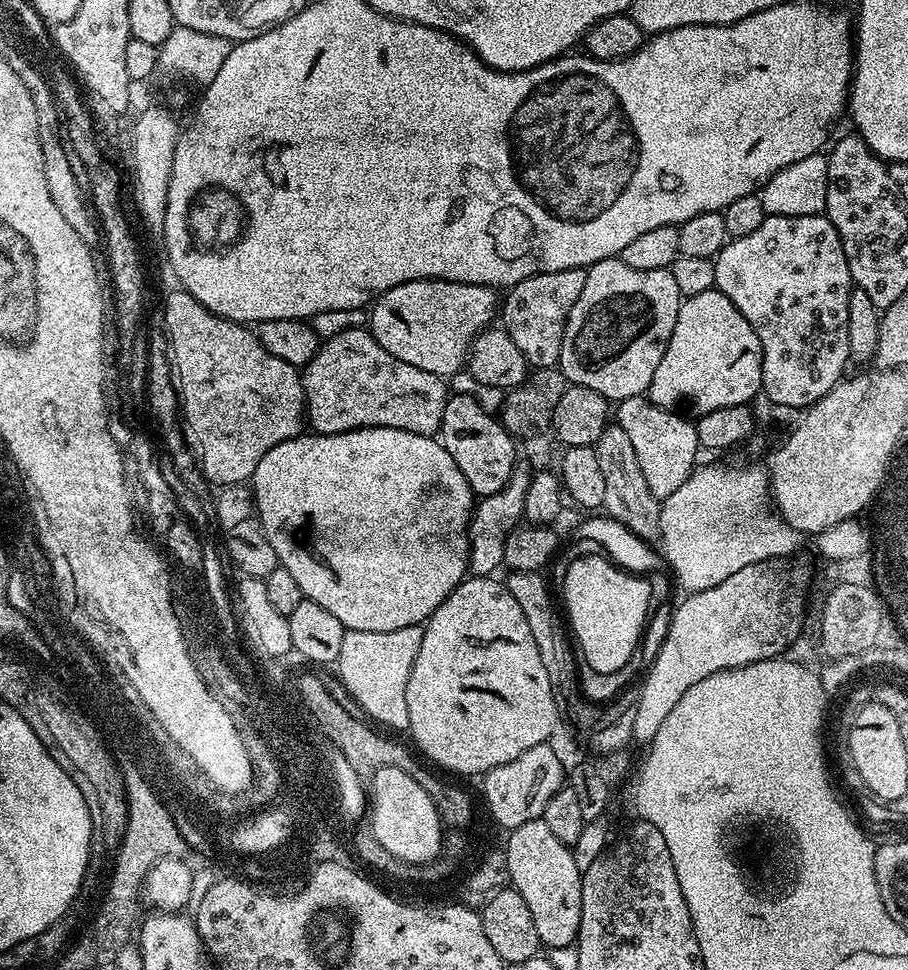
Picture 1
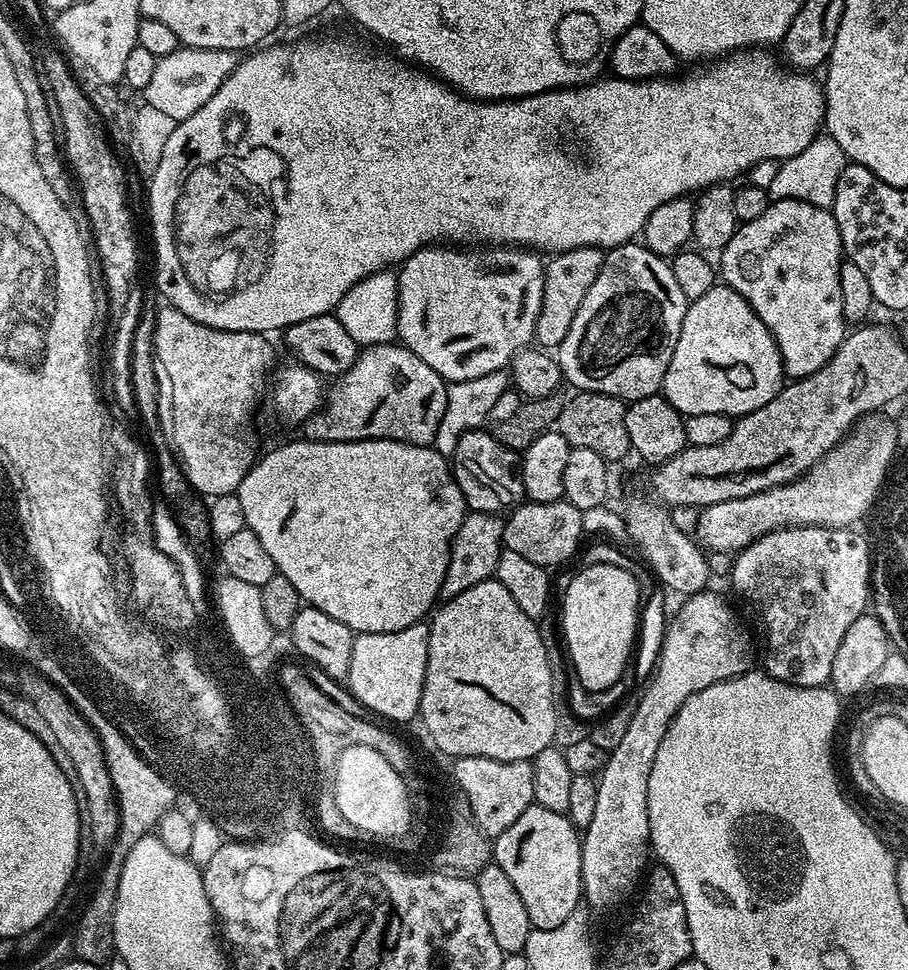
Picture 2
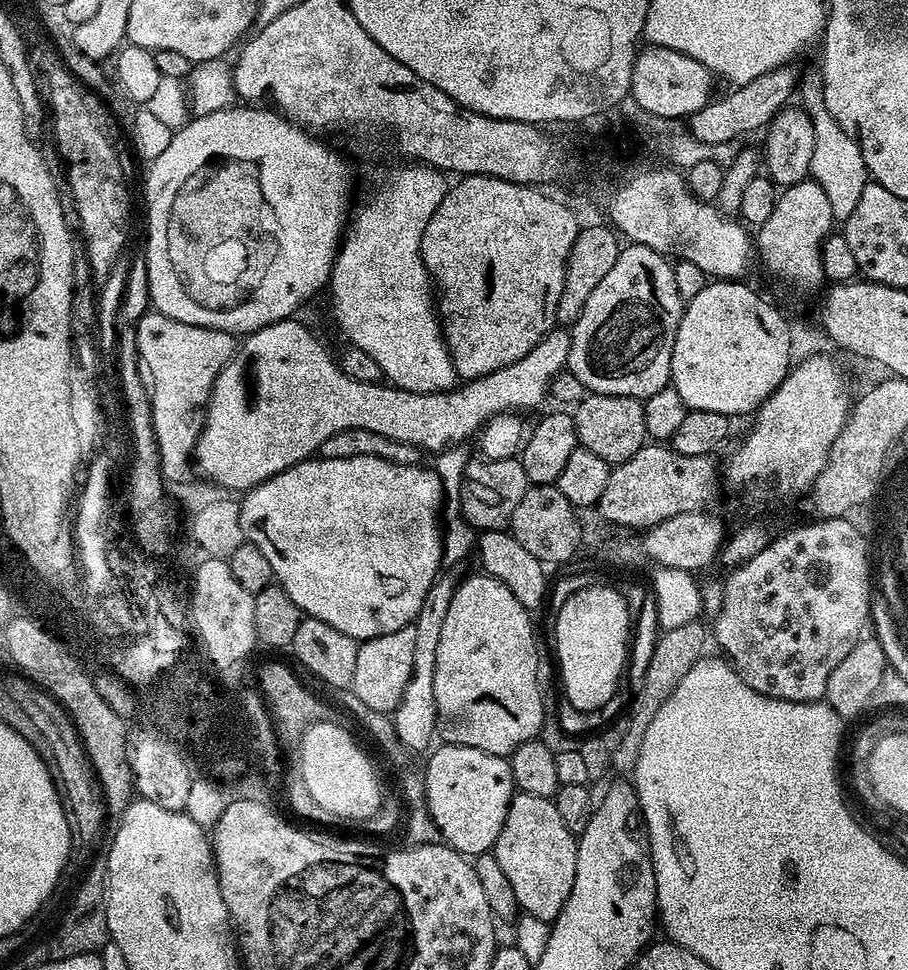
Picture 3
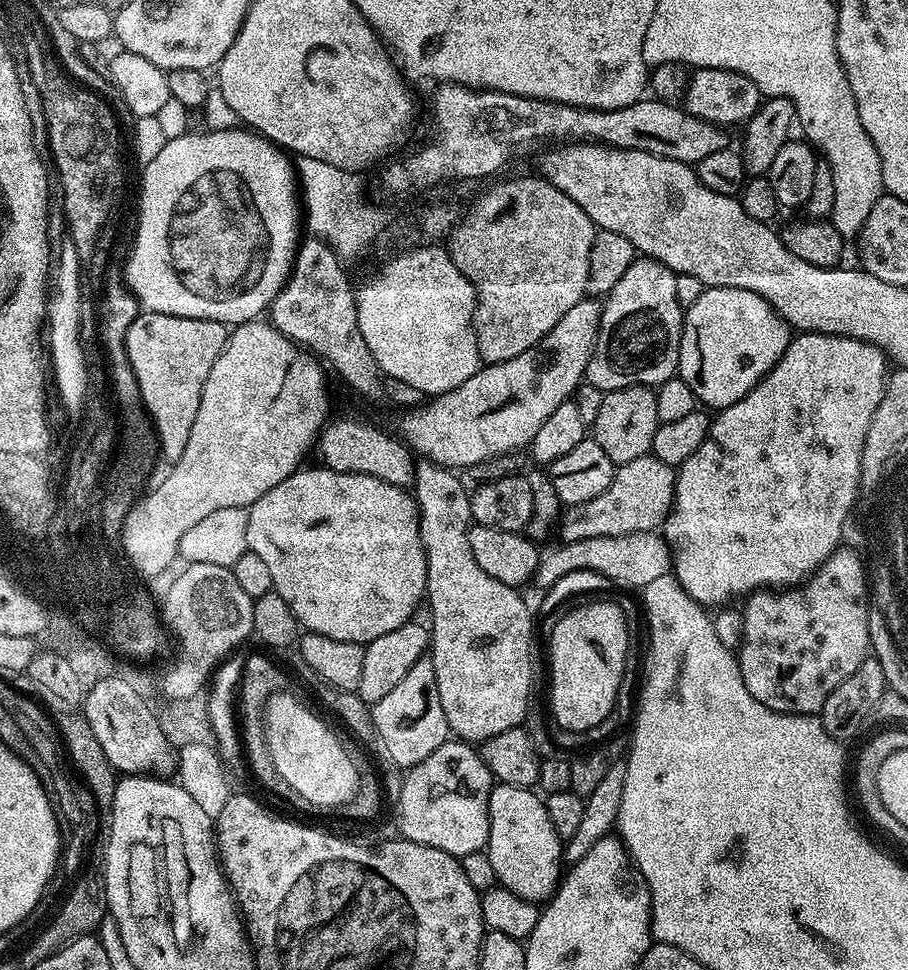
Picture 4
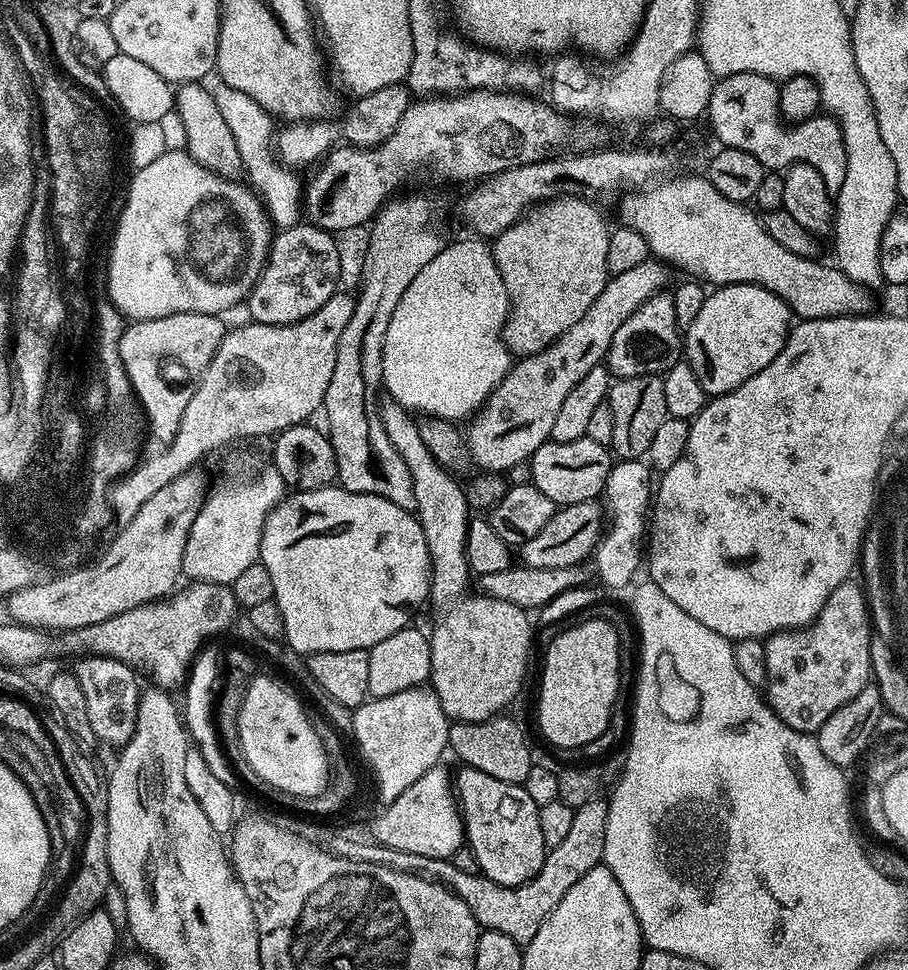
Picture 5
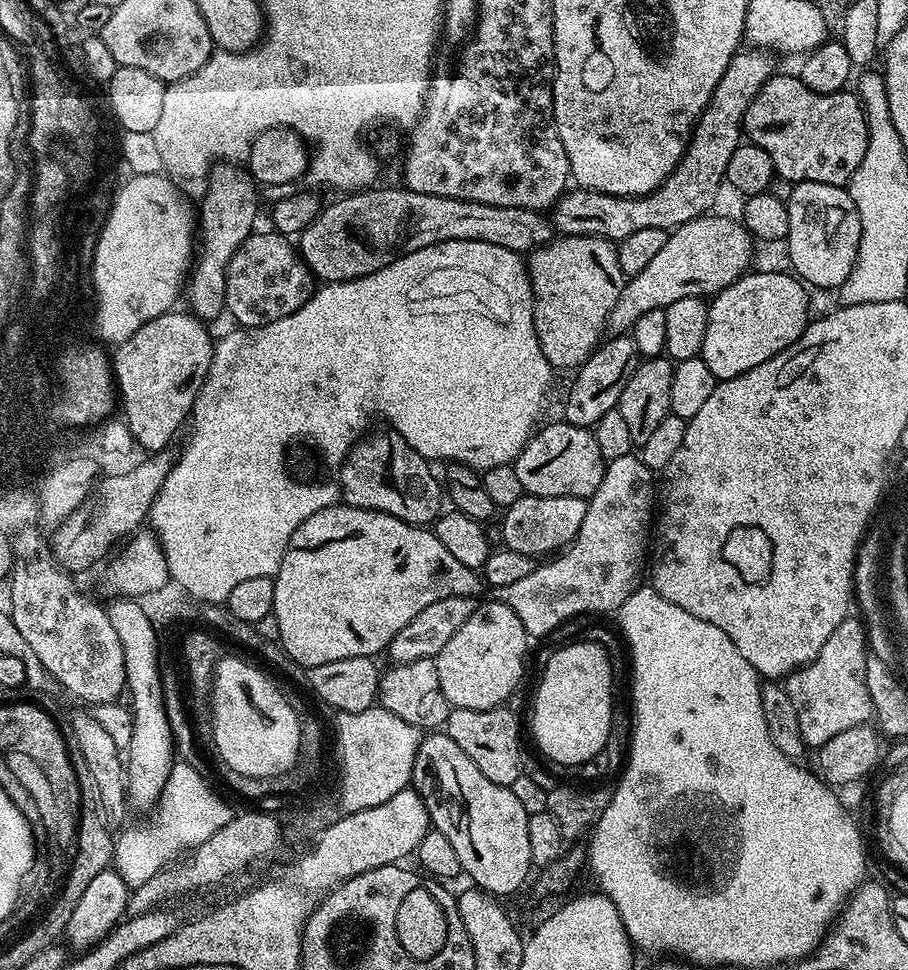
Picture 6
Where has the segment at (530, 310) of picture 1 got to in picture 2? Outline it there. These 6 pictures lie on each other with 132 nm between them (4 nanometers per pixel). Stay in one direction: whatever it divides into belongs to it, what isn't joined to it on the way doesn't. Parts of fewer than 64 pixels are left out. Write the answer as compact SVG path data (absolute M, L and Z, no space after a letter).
M582 246L574 250L557 252L545 263L542 310L538 314L534 337L535 343L541 349L559 349L562 338L566 338L570 331L570 322L574 322L574 314L578 314L578 306L582 306L582 298L586 298L586 290L590 290L594 278L598 278L598 270L602 270L604 254L603 248Z

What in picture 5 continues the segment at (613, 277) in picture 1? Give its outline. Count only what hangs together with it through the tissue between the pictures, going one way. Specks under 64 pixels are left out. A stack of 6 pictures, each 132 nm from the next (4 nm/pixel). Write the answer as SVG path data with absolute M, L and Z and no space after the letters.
M657 294L642 302L614 334L606 357L606 367L613 377L659 376L674 366L682 356L682 326L674 314L671 295Z

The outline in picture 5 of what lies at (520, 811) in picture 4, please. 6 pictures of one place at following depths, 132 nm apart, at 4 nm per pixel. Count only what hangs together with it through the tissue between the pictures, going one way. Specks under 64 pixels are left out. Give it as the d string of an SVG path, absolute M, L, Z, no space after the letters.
M467 766L454 776L454 795L464 822L466 846L474 854L480 872L507 888L517 888L542 870L546 849L538 827L538 810L523 784L498 782L482 770Z

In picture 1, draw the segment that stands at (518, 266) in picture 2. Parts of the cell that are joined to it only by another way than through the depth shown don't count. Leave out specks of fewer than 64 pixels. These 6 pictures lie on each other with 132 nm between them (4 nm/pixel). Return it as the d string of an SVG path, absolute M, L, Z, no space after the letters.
M411 280L376 297L370 311L372 316L370 312L366 320L367 327L374 342L378 342L378 346L382 346L386 354L394 354L394 358L402 358L402 362L410 362L410 366L418 366L418 370L430 370L430 374L435 376L451 378L467 365L468 354L477 336L495 321L492 320L495 316L497 319L498 292L497 289L481 284L449 280Z

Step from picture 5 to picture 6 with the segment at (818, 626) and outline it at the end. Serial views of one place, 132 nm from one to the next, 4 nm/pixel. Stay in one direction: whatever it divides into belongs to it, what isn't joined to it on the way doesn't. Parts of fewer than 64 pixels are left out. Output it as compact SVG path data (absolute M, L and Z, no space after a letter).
M849 618L841 622L830 638L826 638L826 646L822 646L820 653L805 668L786 677L790 703L798 714L802 738L809 749L817 750L842 731L867 725L873 719L868 689L869 655L865 625Z

